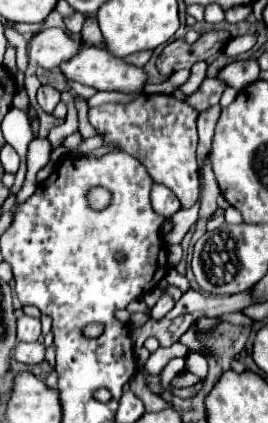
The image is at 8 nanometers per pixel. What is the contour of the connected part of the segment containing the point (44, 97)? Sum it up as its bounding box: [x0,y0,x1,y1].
[38,86,60,114]

